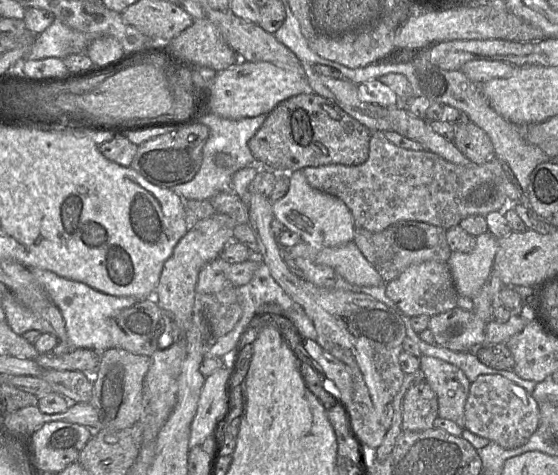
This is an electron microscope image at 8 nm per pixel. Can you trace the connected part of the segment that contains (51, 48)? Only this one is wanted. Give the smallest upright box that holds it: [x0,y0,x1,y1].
[23,18,90,61]

